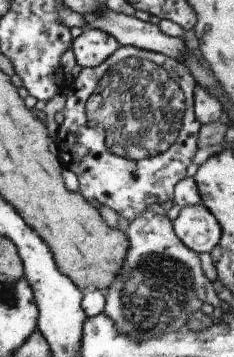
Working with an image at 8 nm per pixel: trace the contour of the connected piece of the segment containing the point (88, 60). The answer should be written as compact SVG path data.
M82 28L79 36L71 40L71 51L76 64L82 68L94 68L103 63L120 45L99 29Z

